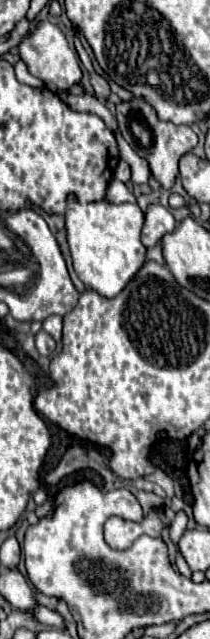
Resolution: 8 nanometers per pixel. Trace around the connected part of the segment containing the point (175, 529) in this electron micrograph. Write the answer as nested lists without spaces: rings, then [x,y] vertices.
[[[183,511],[176,513],[175,519],[168,527],[170,539],[174,544],[177,544],[183,536],[187,529],[187,523],[188,517]]]

